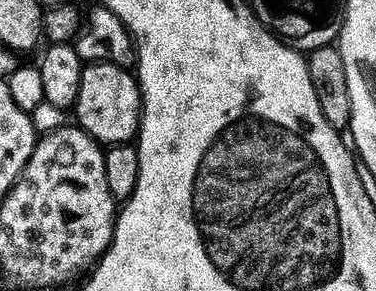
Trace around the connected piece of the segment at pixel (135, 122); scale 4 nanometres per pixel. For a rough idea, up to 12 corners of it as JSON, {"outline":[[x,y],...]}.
{"outline":[[83,67],[77,127],[103,146],[137,141],[142,87],[131,69]]}

